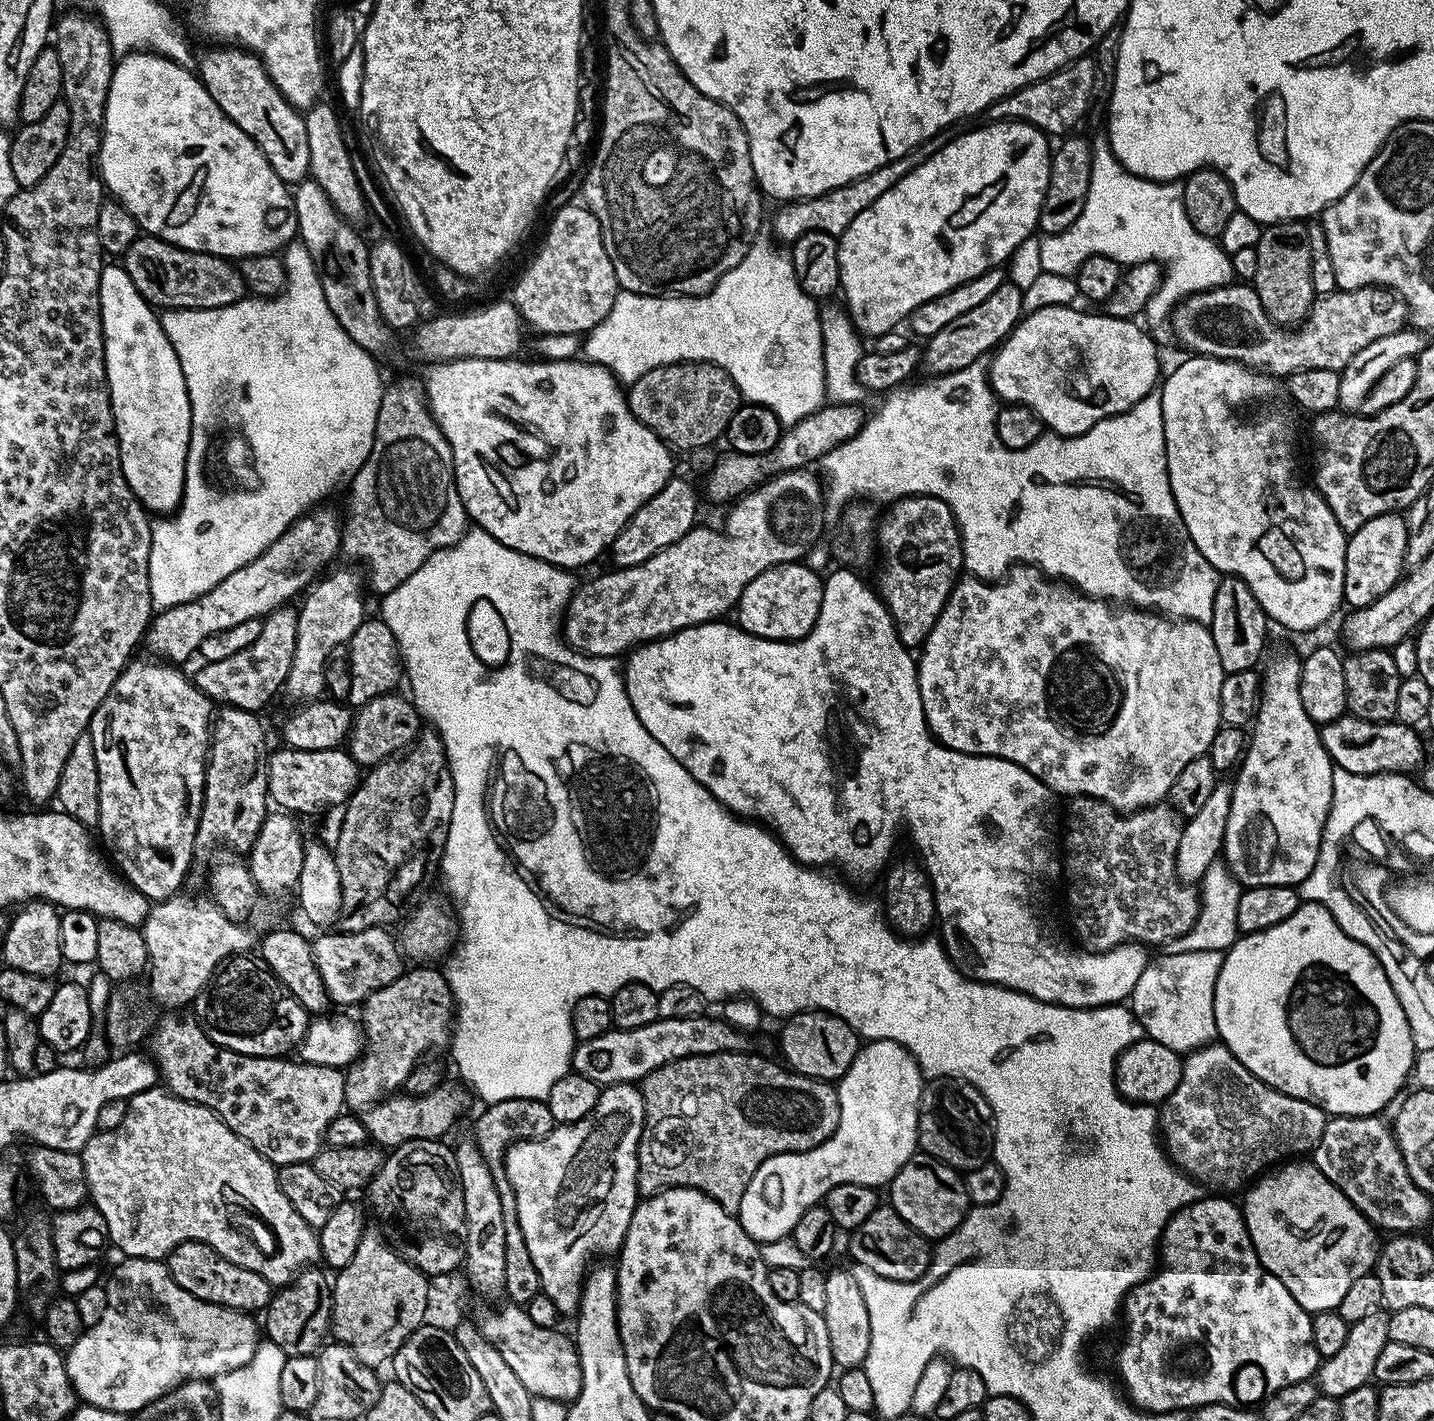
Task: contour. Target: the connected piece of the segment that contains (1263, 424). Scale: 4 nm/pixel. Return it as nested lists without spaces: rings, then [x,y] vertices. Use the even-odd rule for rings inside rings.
[[[1192,354],[1187,357],[1172,373],[1165,375],[1162,380],[1162,387],[1159,389],[1162,398],[1162,418],[1164,419],[1164,437],[1166,438],[1166,466],[1168,467],[1168,477],[1170,478],[1170,490],[1174,494],[1174,502],[1178,506],[1178,510],[1182,514],[1182,522],[1186,522],[1186,530],[1190,534],[1190,538],[1194,542],[1194,546],[1198,546],[1198,550],[1202,554],[1202,558],[1206,558],[1206,562],[1210,562],[1210,566],[1214,566],[1217,573],[1224,576],[1236,576],[1242,582],[1246,582],[1246,586],[1250,586],[1250,590],[1254,594],[1254,598],[1258,598],[1258,602],[1262,606],[1262,610],[1268,615],[1269,621],[1281,624],[1284,628],[1293,628],[1296,632],[1304,632],[1307,628],[1316,628],[1319,624],[1324,624],[1336,612],[1336,607],[1341,607],[1344,599],[1344,571],[1346,570],[1346,546],[1348,545],[1348,536],[1342,530],[1342,526],[1338,522],[1338,518],[1334,518],[1334,514],[1330,510],[1330,506],[1322,498],[1320,491],[1311,483],[1304,481],[1304,476],[1300,473],[1300,468],[1296,465],[1296,440],[1292,437],[1292,424],[1279,412],[1276,408],[1264,408],[1267,404],[1272,404],[1279,398],[1280,392],[1282,396],[1282,388],[1278,385],[1277,377],[1269,374],[1264,370],[1249,368],[1247,364],[1240,364],[1236,360],[1219,360],[1217,356],[1201,356]],[[1236,408],[1256,408],[1252,413],[1239,412]]]

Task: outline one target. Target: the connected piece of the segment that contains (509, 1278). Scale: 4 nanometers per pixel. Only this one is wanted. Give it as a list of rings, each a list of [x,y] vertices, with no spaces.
[[[506,1098],[497,1104],[489,1104],[485,1112],[476,1120],[474,1139],[478,1150],[482,1150],[482,1158],[486,1158],[486,1166],[490,1166],[490,1174],[494,1174],[494,1186],[498,1186],[498,1198],[502,1201],[502,1218],[506,1222],[506,1282],[504,1296],[513,1304],[526,1306],[530,1298],[540,1293],[538,1270],[534,1270],[534,1261],[530,1258],[530,1249],[526,1246],[526,1238],[522,1238],[522,1226],[516,1213],[514,1186],[510,1186],[510,1178],[504,1169],[504,1155],[511,1144],[519,1140],[541,1140],[550,1134],[554,1121],[547,1103],[542,1100],[526,1098]]]

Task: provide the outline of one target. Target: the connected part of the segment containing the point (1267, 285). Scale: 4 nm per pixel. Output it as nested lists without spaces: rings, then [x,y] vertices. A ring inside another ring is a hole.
[[[1283,220],[1267,225],[1256,243],[1258,274],[1251,283],[1269,317],[1281,326],[1303,324],[1313,300],[1317,299],[1314,282],[1310,282],[1310,234],[1308,224],[1299,220]]]

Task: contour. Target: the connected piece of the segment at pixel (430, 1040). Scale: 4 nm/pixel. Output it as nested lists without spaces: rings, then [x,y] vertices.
[[[412,966],[401,972],[390,986],[374,990],[374,994],[365,998],[359,1012],[364,1051],[347,1069],[344,1102],[349,1109],[367,1110],[378,1101],[399,1093],[406,1078],[431,1048],[449,1047],[454,1031],[454,1001],[448,980],[439,967]]]

